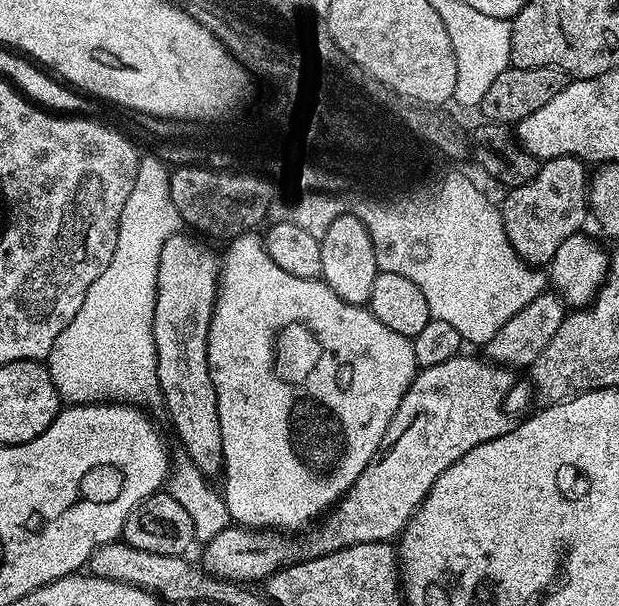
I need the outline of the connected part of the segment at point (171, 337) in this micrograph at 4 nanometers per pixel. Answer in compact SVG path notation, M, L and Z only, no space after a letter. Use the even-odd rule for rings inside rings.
M173 235L162 246L154 314L154 340L162 404L184 449L206 476L223 469L217 393L210 378L208 338L219 286L219 259L199 239Z

